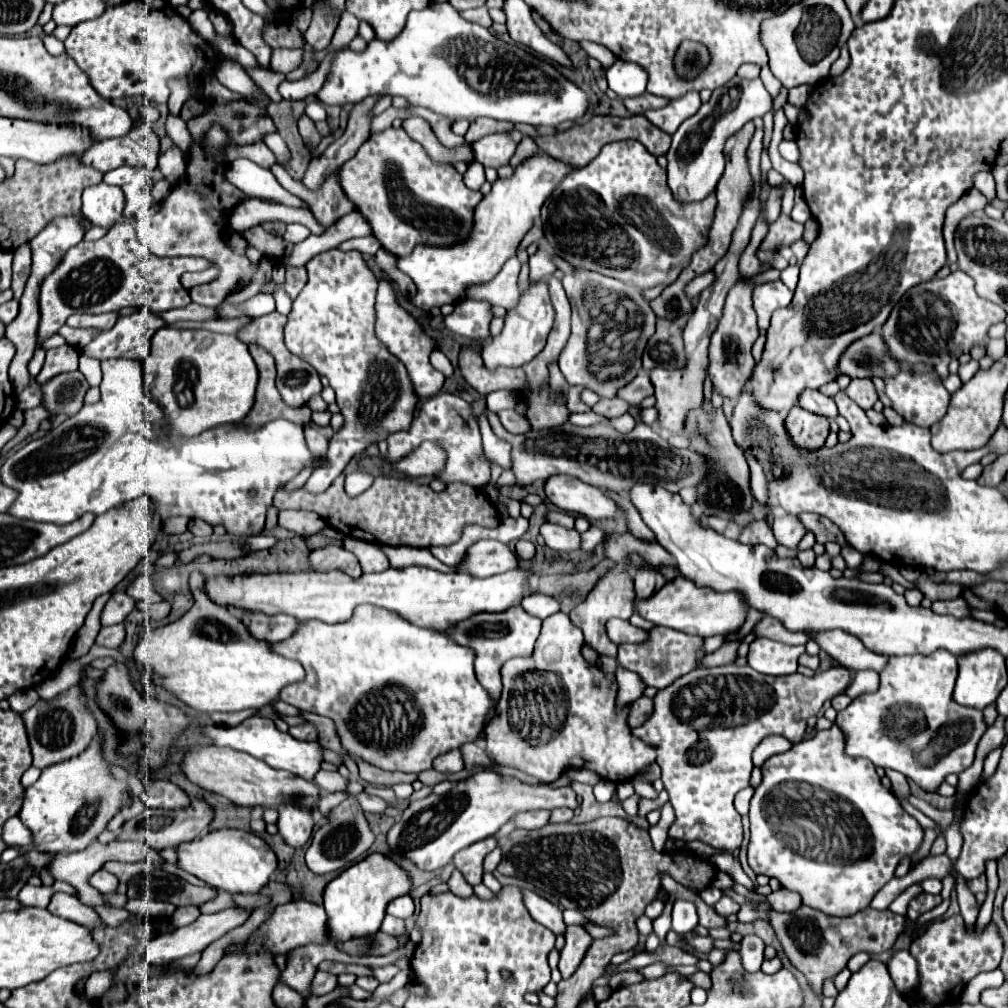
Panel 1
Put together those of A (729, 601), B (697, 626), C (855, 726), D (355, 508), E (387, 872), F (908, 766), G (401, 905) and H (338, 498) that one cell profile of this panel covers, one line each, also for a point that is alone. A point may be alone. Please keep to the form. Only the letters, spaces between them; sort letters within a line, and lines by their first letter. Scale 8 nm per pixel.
A B
C F
D H
E
G

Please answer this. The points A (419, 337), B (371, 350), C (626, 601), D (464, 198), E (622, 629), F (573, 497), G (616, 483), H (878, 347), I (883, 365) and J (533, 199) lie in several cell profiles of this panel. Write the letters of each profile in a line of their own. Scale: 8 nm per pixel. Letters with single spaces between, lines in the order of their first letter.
A
B
C
D
E
F
G
H I
J

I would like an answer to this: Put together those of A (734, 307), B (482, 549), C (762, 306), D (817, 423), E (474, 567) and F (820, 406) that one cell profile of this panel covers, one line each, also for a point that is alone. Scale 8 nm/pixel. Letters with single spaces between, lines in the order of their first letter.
A
B E
C
D
F

